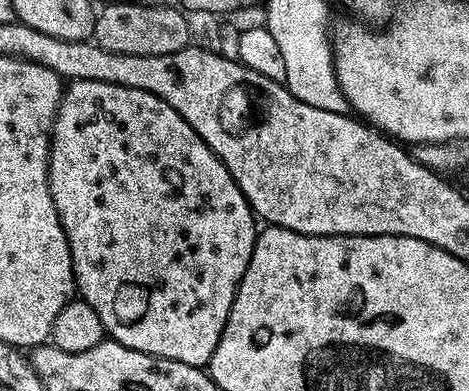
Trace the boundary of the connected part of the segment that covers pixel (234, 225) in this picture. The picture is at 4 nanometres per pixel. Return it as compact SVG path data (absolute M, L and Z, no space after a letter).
M69 81L62 93L62 101L54 119L54 132L50 136L50 193L56 206L56 214L60 218L60 226L68 238L77 295L86 300L88 306L96 310L96 314L100 314L106 336L149 356L184 362L193 368L209 365L220 342L220 334L228 322L240 278L244 278L244 270L248 270L259 229L254 228L256 217L240 186L236 186L224 162L220 162L220 158L212 154L200 134L196 134L196 130L192 130L192 126L188 126L188 122L184 122L184 118L180 118L180 114L172 110L172 106L168 106L168 102L164 102L156 94L148 94L148 90L132 90L128 86L116 86L112 82Z

